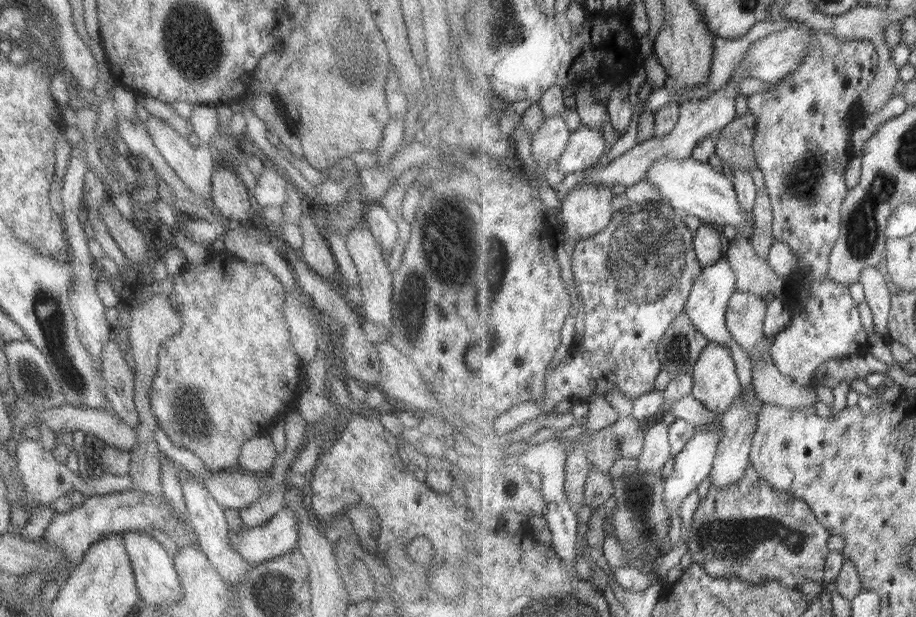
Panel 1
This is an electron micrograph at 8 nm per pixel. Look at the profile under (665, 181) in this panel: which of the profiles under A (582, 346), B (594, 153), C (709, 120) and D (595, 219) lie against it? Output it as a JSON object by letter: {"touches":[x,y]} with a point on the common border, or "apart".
{"A":{"touches":[674,209]},"B":"apart","C":{"touches":[666,157]},"D":"apart"}

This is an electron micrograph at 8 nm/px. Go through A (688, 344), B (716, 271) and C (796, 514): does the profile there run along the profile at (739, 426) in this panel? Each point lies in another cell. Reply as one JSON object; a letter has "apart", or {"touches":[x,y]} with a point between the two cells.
{"A":"apart","B":{"touches":[748,402]},"C":{"touches":[734,482]}}

